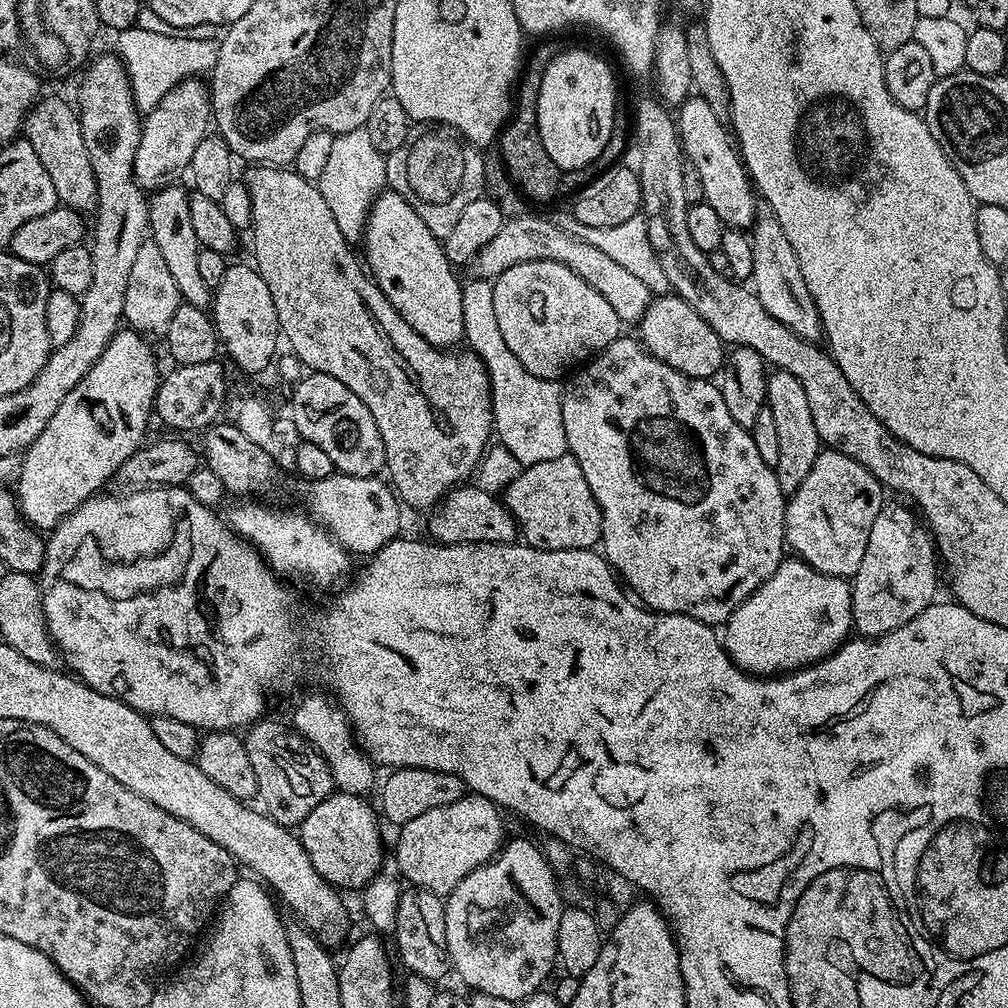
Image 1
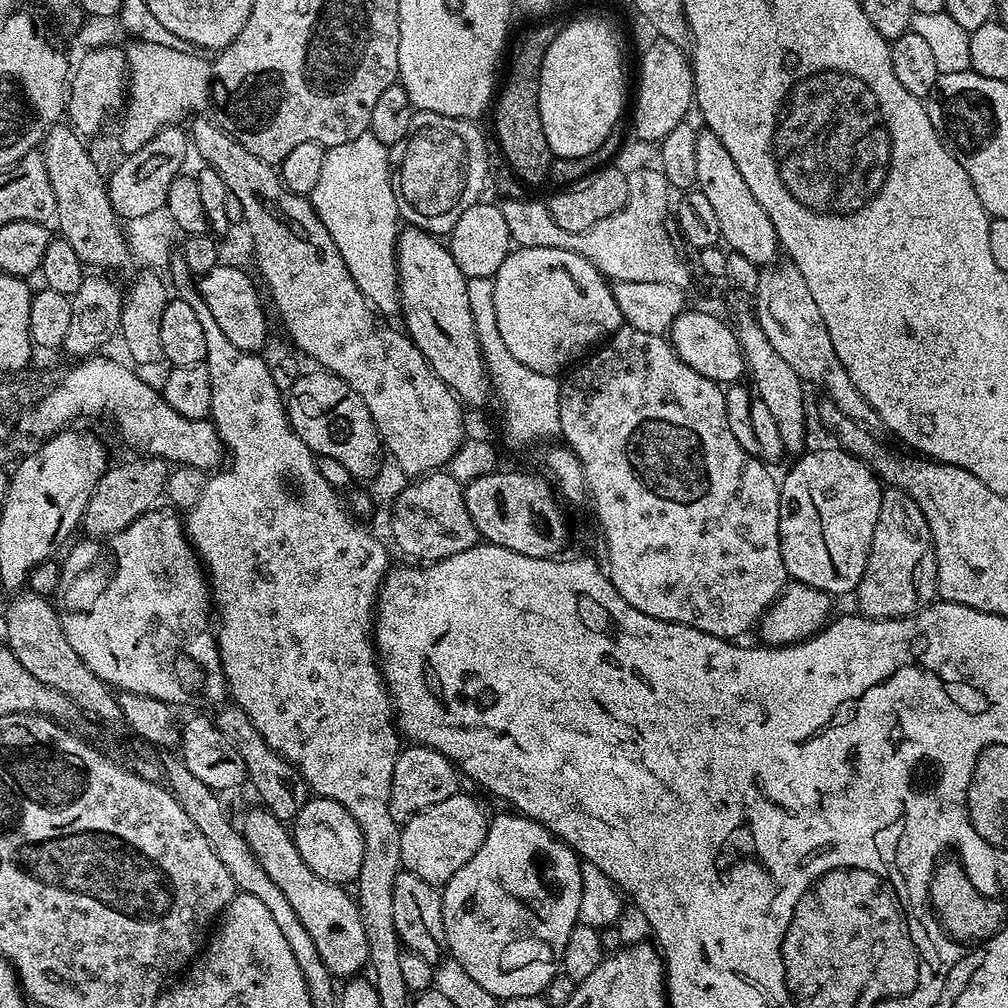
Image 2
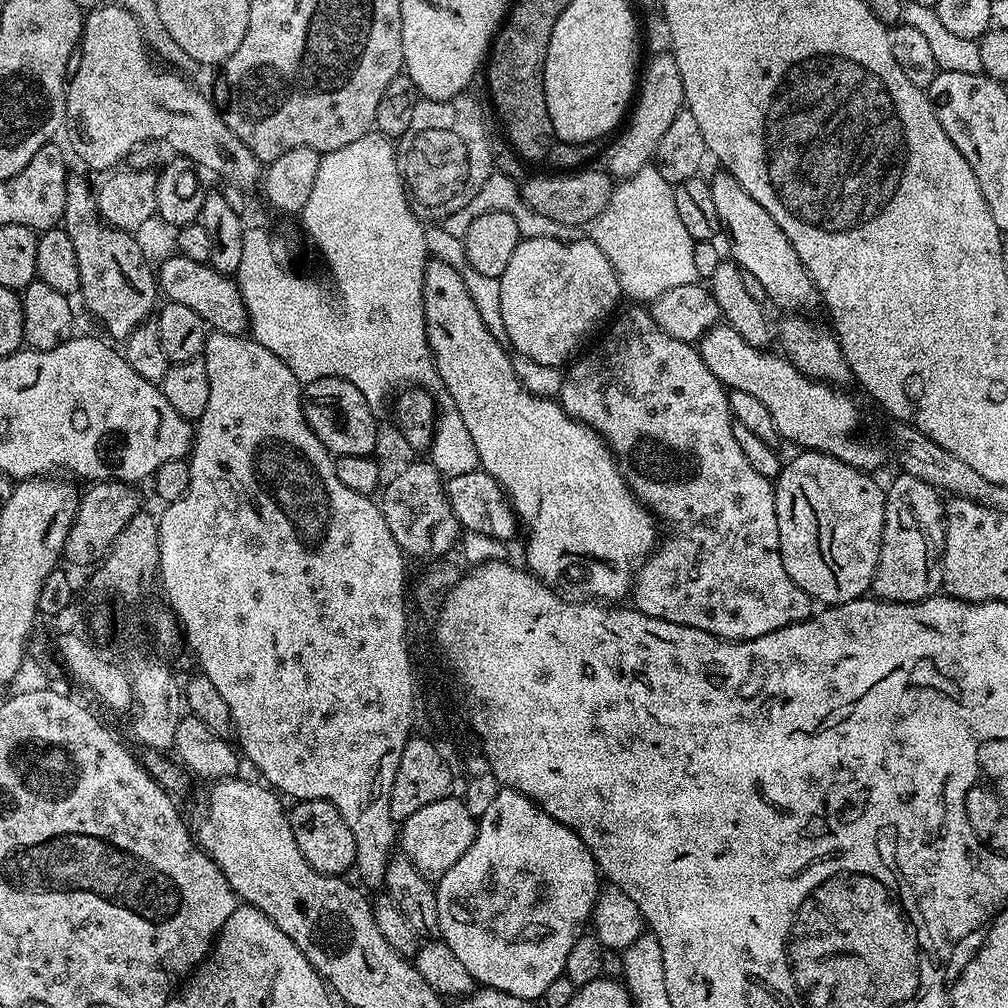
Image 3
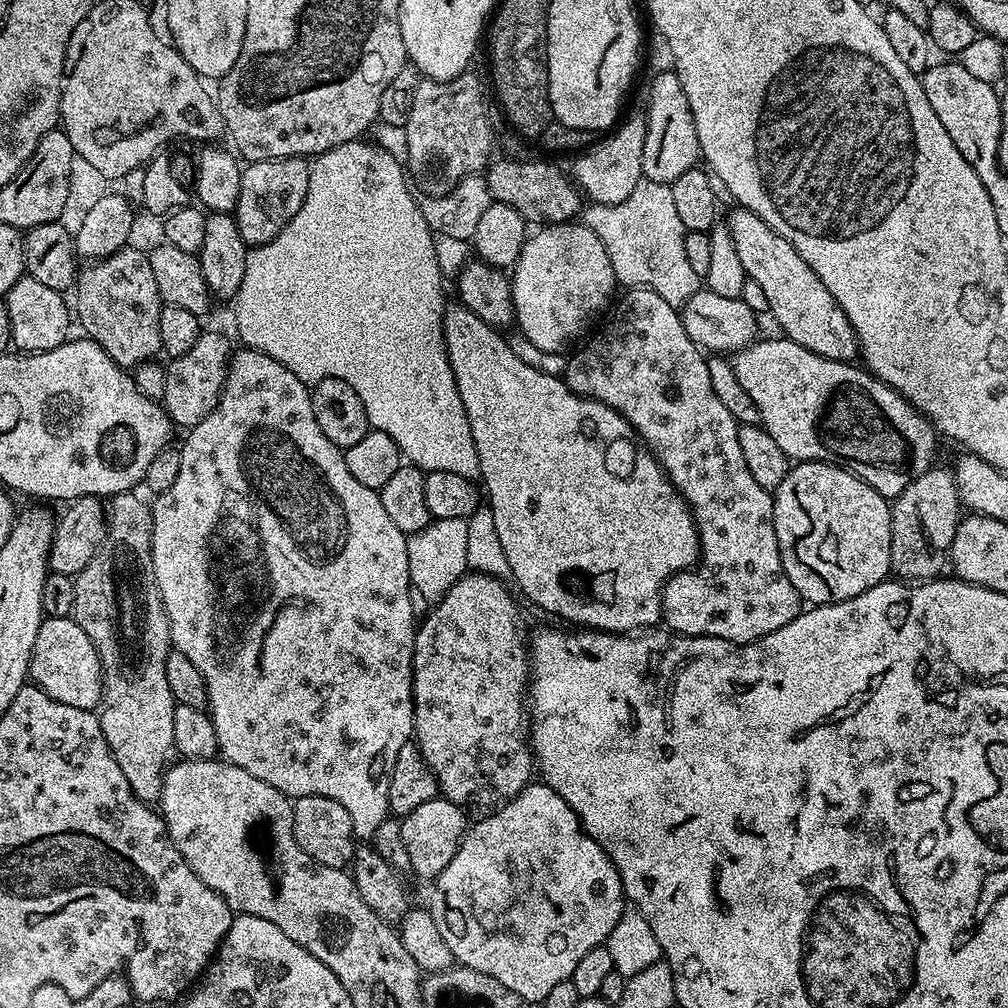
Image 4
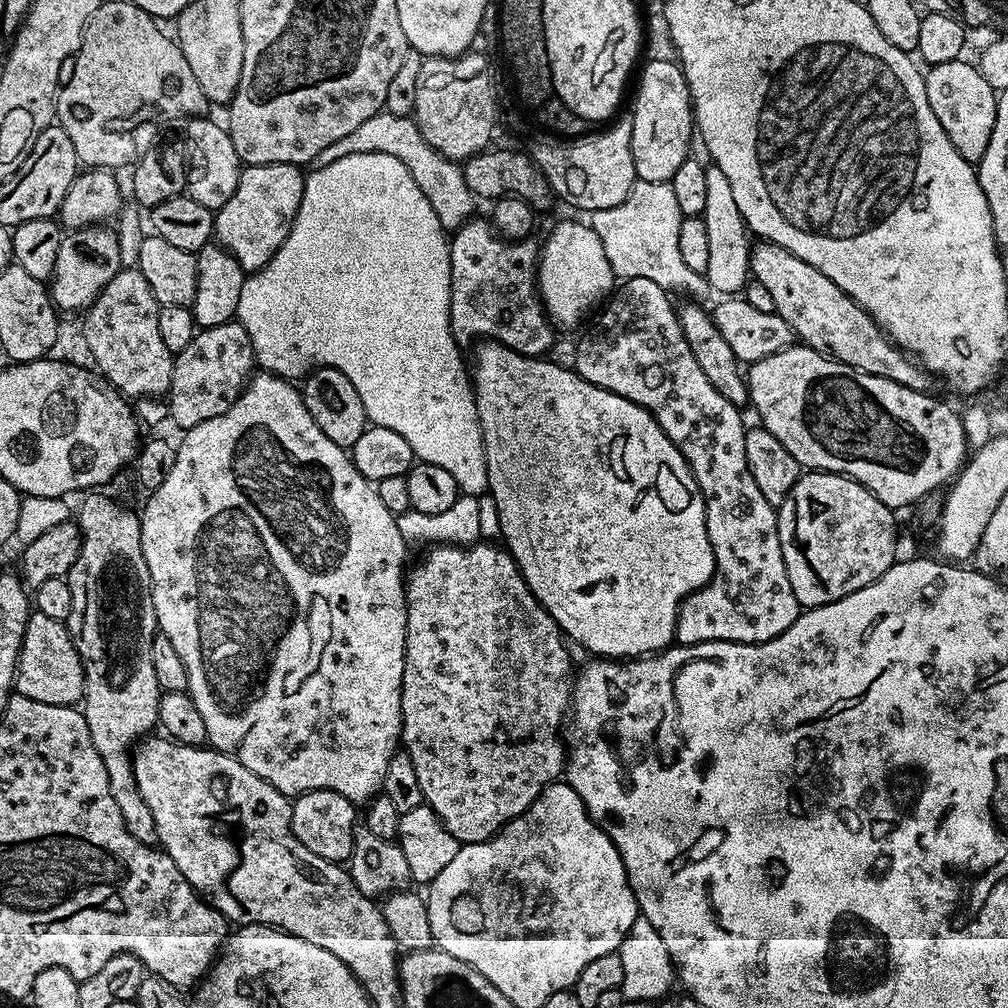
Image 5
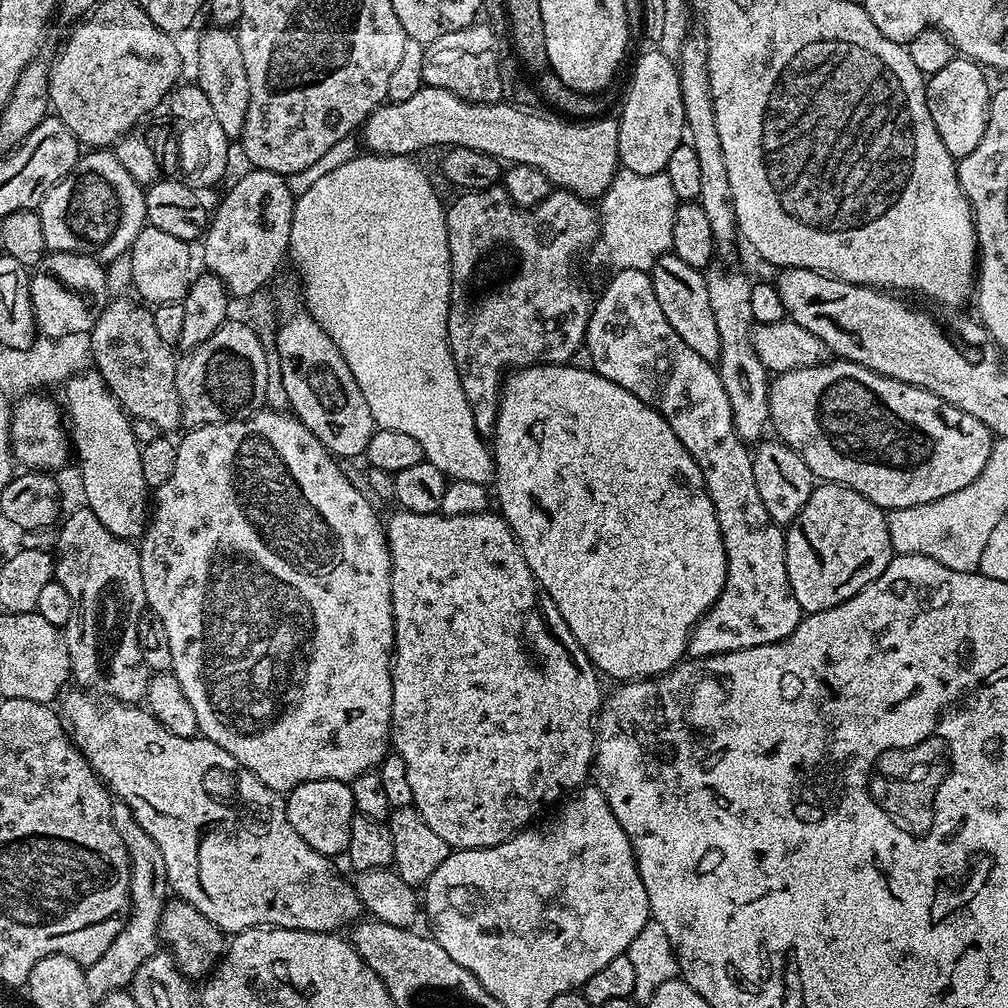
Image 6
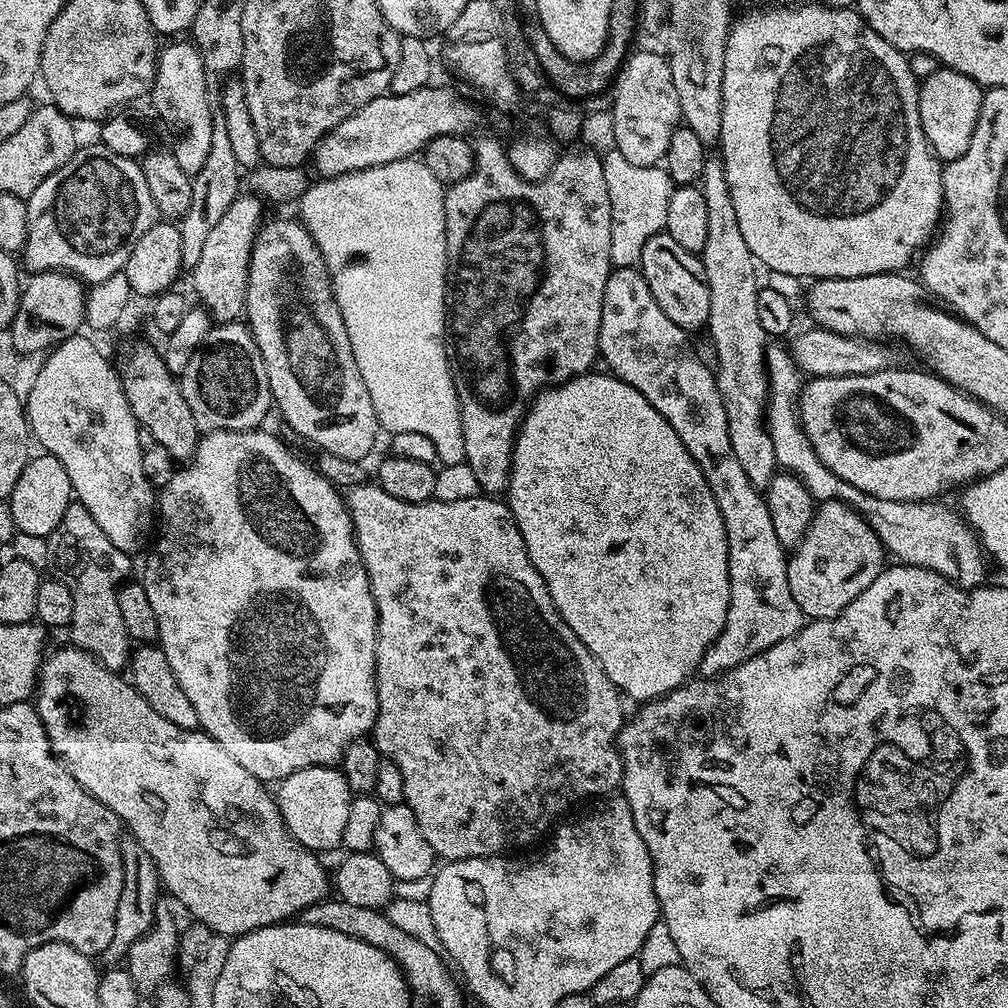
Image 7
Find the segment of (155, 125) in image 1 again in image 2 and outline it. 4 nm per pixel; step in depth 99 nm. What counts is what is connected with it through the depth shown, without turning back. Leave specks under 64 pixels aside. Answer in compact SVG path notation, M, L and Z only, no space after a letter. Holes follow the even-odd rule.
M171 126L161 129L156 136L137 153L130 153L123 157L120 165L113 170L112 176L107 177L108 197L112 203L112 211L121 221L129 222L136 218L145 217L154 210L165 207L168 202L170 182L181 175L184 163L190 156L190 136L183 127Z

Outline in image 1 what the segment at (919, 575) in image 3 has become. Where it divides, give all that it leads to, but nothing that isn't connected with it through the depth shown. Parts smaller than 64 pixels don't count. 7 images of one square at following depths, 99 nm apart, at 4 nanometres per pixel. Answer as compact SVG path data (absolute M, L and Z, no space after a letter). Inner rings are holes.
M885 503L870 528L862 563L851 581L855 633L865 639L885 636L928 608L936 598L936 564L938 568L934 542L917 515L900 504Z

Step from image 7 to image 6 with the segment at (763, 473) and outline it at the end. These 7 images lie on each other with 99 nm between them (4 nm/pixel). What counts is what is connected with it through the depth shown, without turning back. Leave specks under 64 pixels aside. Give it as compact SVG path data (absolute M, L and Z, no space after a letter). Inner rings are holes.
M707 273L710 290L710 307L714 309L714 322L718 325L718 338L722 338L722 350L718 361L718 371L726 398L730 398L730 410L734 418L734 430L745 442L756 442L765 435L764 427L770 424L768 415L768 390L770 373L762 366L752 345L754 321L750 314L750 290L753 281L734 273Z

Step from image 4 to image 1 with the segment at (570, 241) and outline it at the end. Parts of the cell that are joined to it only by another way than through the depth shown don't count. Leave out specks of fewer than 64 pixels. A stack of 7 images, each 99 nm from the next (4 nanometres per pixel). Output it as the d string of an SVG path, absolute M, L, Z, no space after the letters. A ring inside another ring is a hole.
M539 260L510 266L510 270L496 277L492 289L494 311L498 317L498 327L502 330L502 338L506 338L506 346L510 346L514 358L518 358L518 362L522 362L522 366L526 366L526 370L538 378L559 381L577 366L591 360L597 352L610 346L610 342L621 335L622 325L618 314L614 314L614 306L610 306L610 302L606 302L606 298L602 298L594 286L578 278L578 274L574 274L574 270L562 262Z

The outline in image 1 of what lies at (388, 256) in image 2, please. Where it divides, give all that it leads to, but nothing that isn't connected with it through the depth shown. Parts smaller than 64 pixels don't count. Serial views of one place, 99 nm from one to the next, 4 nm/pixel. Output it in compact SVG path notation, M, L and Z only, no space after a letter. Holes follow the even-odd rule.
M365 128L334 135L334 146L330 149L318 187L322 198L326 198L326 206L330 206L330 210L334 212L334 222L338 222L338 230L342 230L349 242L359 241L363 237L368 211L385 187L388 178L385 159L385 153L374 150L374 141Z

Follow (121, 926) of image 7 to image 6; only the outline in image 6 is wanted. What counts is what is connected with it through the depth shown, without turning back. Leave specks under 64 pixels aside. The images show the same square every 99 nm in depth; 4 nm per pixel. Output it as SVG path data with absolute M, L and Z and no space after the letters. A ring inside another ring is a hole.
M116 802L112 806L112 821L114 830L122 838L122 846L126 846L128 855L128 865L130 866L130 882L128 883L128 919L125 920L118 938L110 942L106 954L98 958L98 962L87 965L84 973L86 974L86 986L90 986L92 999L99 1002L104 999L106 994L127 989L134 978L134 970L146 962L158 950L158 935L162 930L162 915L164 905L170 899L170 889L168 887L168 875L166 874L166 862L162 862L162 850L142 830L138 823L138 818L130 810L130 806Z

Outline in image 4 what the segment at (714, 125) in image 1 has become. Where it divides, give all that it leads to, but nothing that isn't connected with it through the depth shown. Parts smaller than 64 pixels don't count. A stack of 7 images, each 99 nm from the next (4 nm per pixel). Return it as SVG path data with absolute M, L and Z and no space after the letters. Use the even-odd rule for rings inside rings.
M739 206L733 207L733 209L726 220L726 226L730 230L730 238L734 238L734 250L738 250L738 259L742 262L744 273L750 280L758 282L758 286L762 286L762 290L766 294L768 312L776 319L777 326L784 331L781 333L787 339L798 342L798 346L806 346L806 350L810 350L822 358L845 362L855 361L858 356L856 331L850 326L842 306L838 306L838 302L830 294L830 290L826 290L822 278L818 278L818 274L814 274L814 270L810 270L810 266L806 266L806 262L798 254L798 250L794 250L794 246L790 246L790 242L786 242L786 238L782 238L782 234L775 232L765 220L758 218L758 214Z

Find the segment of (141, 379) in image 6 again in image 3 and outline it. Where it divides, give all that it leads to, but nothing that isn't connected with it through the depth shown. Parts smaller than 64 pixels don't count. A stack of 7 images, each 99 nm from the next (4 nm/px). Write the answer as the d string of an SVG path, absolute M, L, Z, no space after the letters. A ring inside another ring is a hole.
M72 178L68 181L62 227L66 234L70 234L70 242L74 242L74 254L78 254L79 299L84 299L89 314L100 320L113 341L126 341L157 307L158 276L153 265L145 261L133 233L111 228L100 219L93 189L88 189L84 180Z

